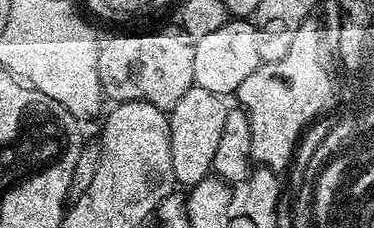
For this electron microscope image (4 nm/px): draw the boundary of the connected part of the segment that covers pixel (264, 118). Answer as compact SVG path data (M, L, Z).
M319 17L302 20L298 33L282 60L261 62L260 66L238 84L235 101L248 113L253 163L283 172L296 150L300 133L323 112L332 98L332 74L324 55Z

